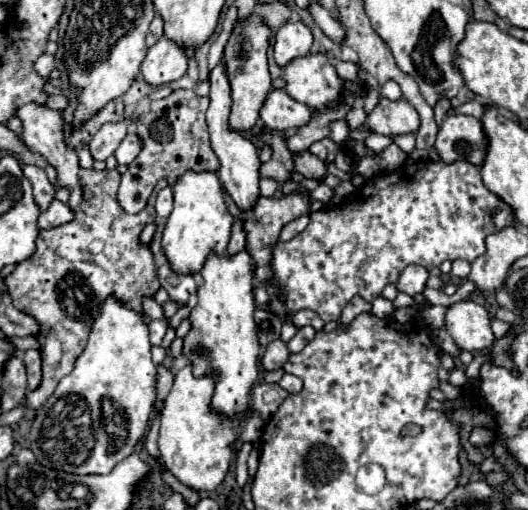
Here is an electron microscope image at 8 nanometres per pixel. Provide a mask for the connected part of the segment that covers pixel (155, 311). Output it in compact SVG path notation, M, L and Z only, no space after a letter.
M145 299L143 301L143 311L147 313L149 319L163 319L163 307L155 299Z

